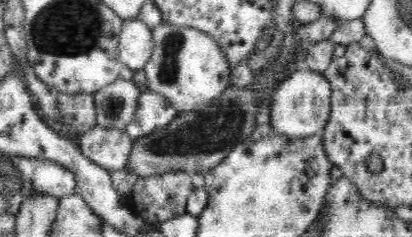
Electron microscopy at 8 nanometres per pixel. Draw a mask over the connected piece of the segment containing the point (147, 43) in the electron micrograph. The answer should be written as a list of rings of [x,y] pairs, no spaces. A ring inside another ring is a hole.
[[[137,17],[124,19],[118,44],[122,65],[134,72],[144,70],[153,50],[152,29]]]

